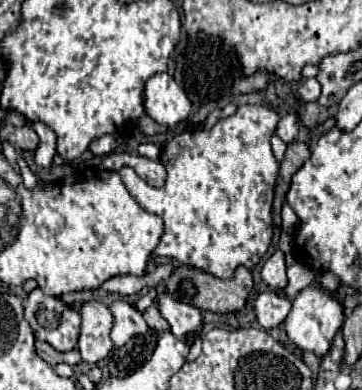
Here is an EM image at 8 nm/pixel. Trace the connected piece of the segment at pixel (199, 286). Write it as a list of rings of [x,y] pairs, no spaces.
[[[179,267],[167,281],[167,293],[175,299],[175,301],[183,301],[189,303],[193,307],[199,307],[203,311],[213,311],[213,313],[235,313],[241,311],[245,305],[245,299],[249,295],[249,291],[253,289],[253,277],[245,267],[237,267],[233,279],[223,281],[217,279],[209,273],[197,271],[193,267]]]

